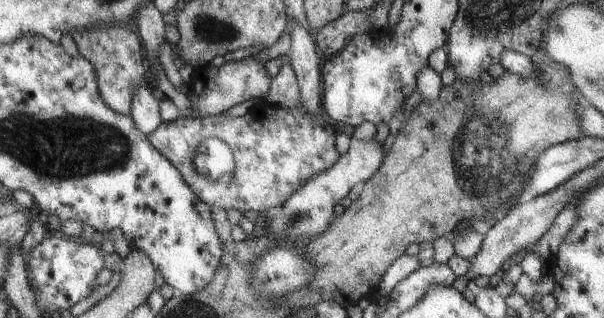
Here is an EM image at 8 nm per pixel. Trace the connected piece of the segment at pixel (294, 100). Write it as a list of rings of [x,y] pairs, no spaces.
[[[287,61],[285,68],[271,81],[268,93],[264,97],[274,107],[296,109],[300,106],[301,97],[297,75],[290,65],[291,62]]]

